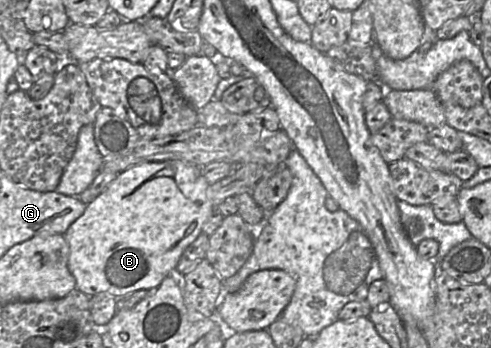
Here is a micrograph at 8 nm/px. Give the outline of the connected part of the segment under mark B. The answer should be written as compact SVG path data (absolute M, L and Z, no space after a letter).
M181 160L142 162L119 173L106 190L100 193L86 206L86 210L82 216L70 225L64 235L70 249L68 269L75 278L75 289L88 296L105 293L115 298L120 298L135 291L158 288L164 278L167 277L173 269L176 269L184 250L203 233L203 225L207 222L214 207L207 195L208 188L209 184L201 172L201 167Z

